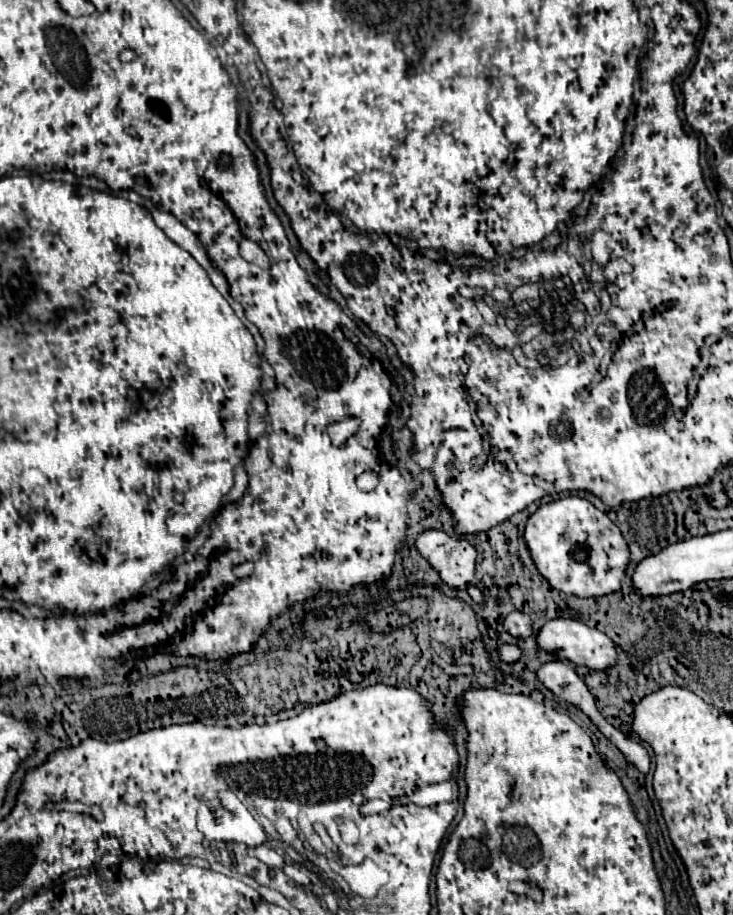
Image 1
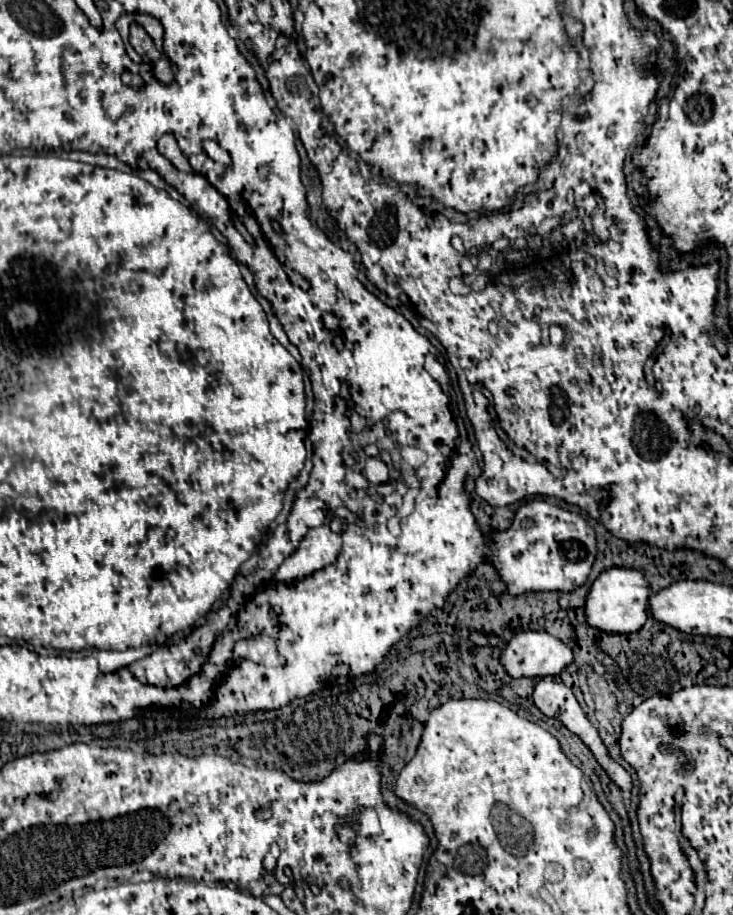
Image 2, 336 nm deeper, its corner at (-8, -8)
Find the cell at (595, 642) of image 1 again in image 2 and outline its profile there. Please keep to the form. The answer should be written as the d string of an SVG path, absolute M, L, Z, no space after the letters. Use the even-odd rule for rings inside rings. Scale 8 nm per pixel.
M527 630L527 632L519 632L515 634L507 644L505 648L501 650L501 656L499 656L499 662L501 666L505 668L505 672L511 676L511 678L545 678L545 676L555 676L559 674L567 664L573 662L573 652L557 638L553 638L551 634L547 632L533 632L533 630Z

